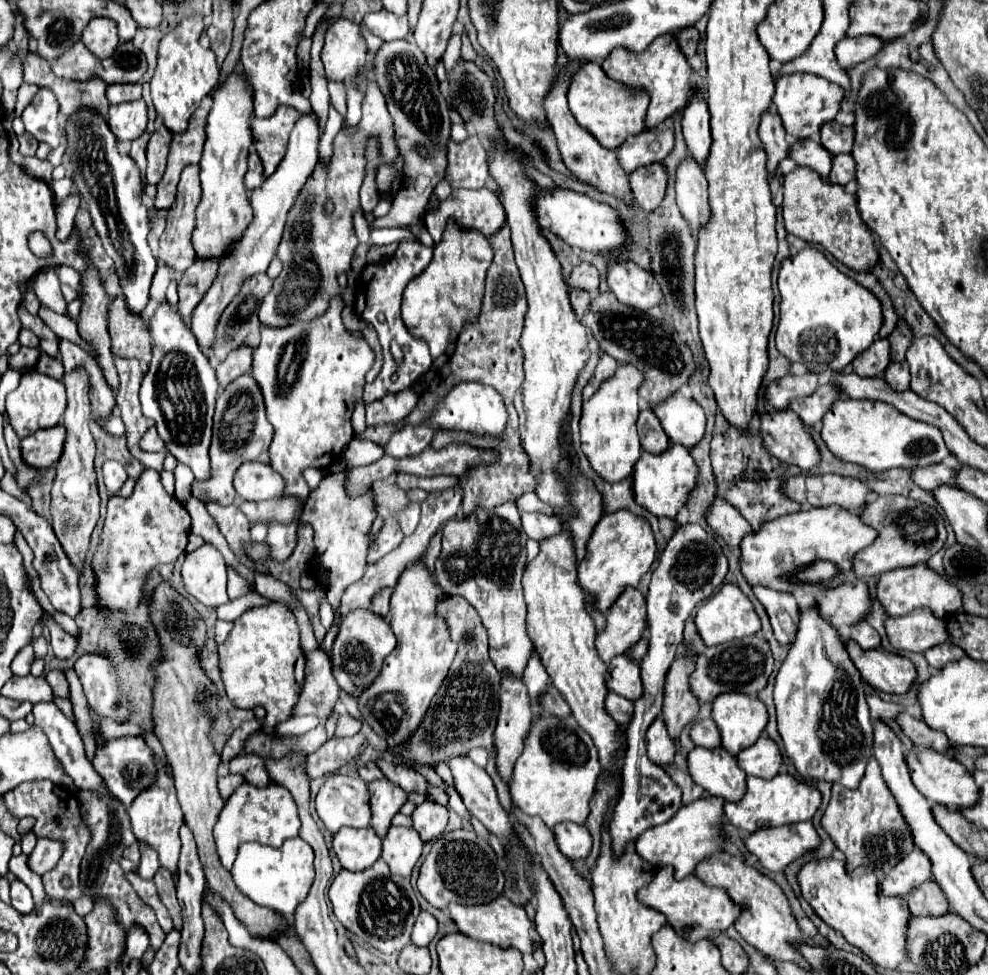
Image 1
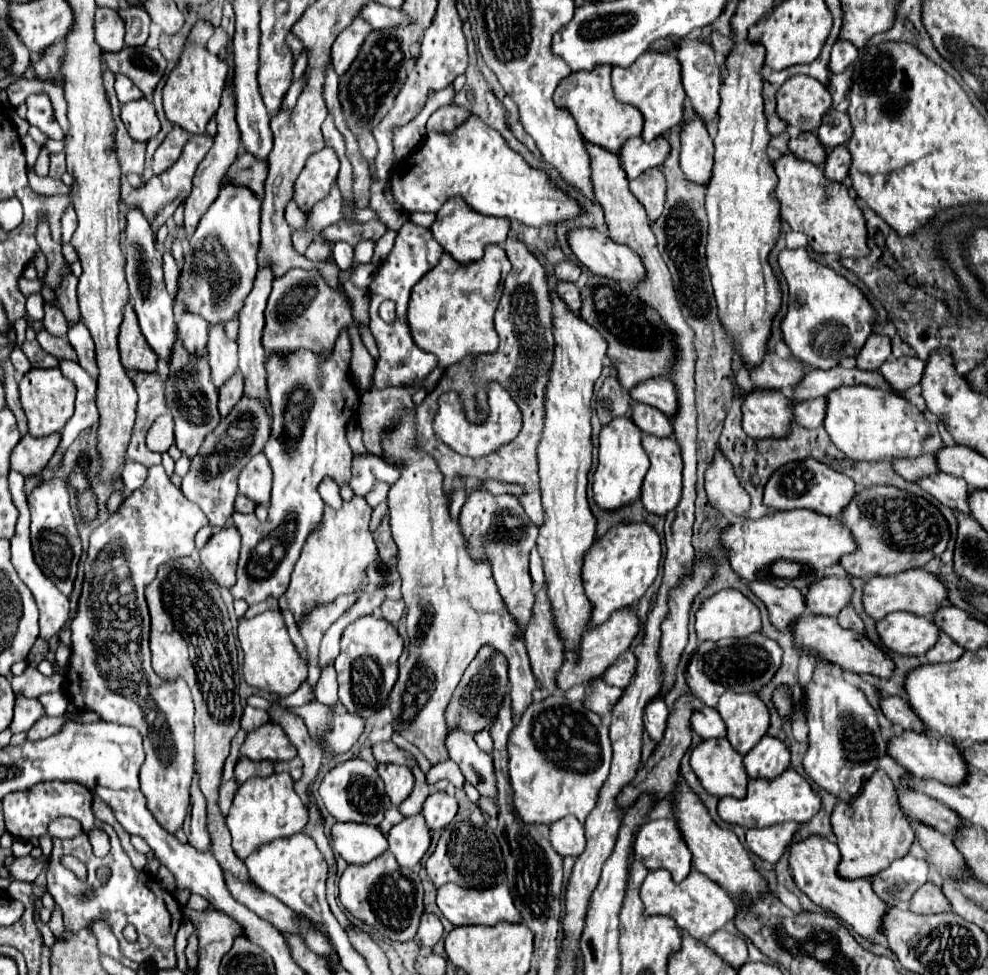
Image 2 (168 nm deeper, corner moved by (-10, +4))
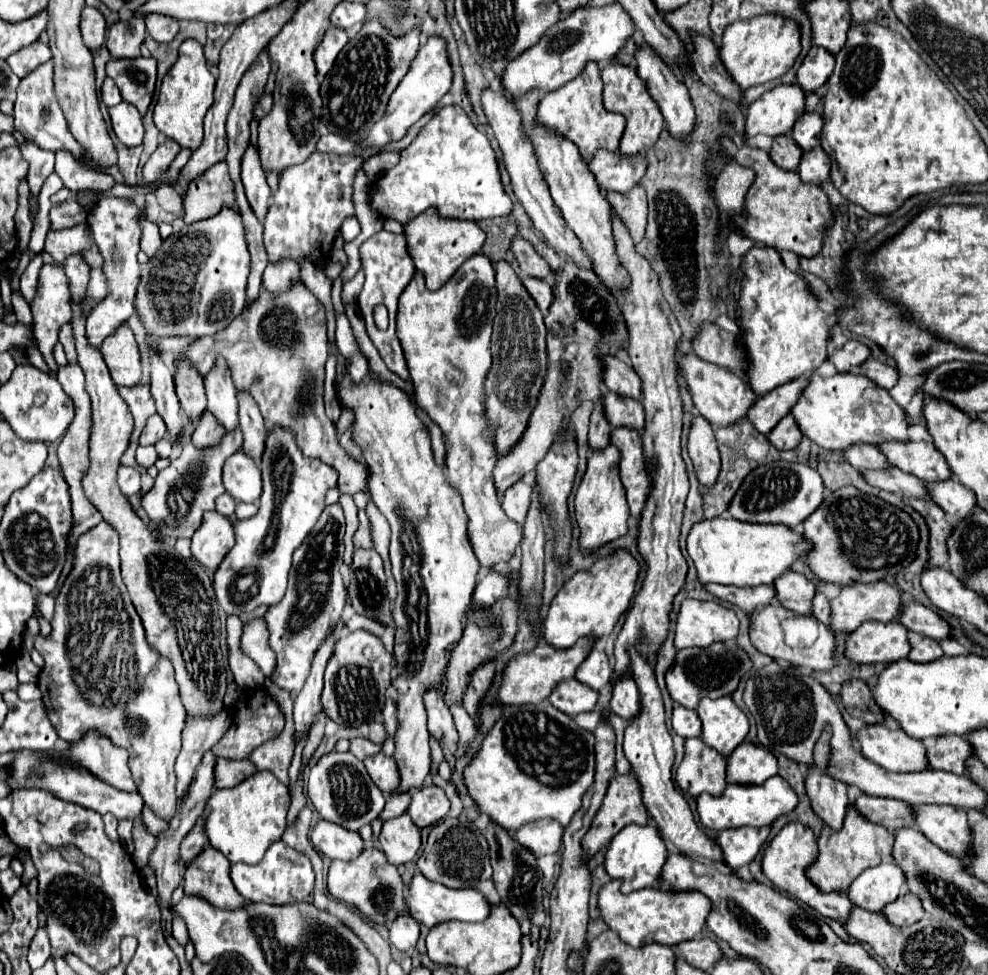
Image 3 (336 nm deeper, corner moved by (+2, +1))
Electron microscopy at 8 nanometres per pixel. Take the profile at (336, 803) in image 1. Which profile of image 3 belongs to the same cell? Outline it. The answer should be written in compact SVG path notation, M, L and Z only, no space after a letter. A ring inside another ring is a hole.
M329 752L321 756L319 762L309 770L307 794L323 820L341 824L349 830L359 830L361 826L373 822L385 806L383 792L371 780L363 762L353 758L349 752Z

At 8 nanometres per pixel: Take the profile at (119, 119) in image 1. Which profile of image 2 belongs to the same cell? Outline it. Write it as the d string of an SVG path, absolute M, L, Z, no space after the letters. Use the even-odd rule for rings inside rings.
M149 99L129 101L121 107L121 121L125 123L131 139L135 141L149 141L159 133L159 119L155 107Z

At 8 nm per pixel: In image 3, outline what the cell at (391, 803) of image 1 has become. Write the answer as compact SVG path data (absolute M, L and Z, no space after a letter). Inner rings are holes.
M383 752L369 756L363 760L369 776L373 778L373 782L381 788L383 794L389 794L391 790L397 788L397 780L399 780L399 772L397 772L397 764L393 758L385 756Z

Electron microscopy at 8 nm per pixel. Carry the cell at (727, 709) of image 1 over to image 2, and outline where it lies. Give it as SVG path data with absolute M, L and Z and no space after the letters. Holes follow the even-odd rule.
M725 691L717 711L727 725L729 743L741 753L749 753L769 729L769 709L755 693Z

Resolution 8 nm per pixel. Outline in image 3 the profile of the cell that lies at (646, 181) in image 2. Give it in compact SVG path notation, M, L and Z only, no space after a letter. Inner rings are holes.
M635 186L633 190L629 190L629 194L617 194L617 192L605 194L605 200L613 208L613 212L621 218L633 242L639 244L643 240L645 224L647 224L645 190L641 190L641 186Z

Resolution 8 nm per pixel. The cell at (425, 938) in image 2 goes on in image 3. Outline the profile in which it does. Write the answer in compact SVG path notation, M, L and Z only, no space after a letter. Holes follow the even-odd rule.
M409 916L397 918L389 928L389 942L403 952L411 952L419 938L419 922L413 922Z

